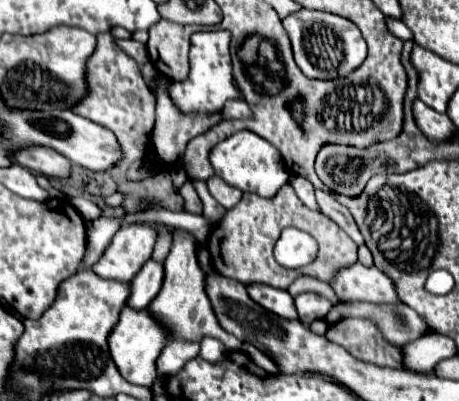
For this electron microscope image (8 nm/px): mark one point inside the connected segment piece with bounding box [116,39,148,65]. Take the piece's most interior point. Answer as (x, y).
(137, 51)

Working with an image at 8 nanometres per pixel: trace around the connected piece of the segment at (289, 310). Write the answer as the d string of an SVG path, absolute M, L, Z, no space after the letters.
M252 283L246 286L248 295L262 305L264 309L270 309L272 313L284 317L284 319L298 319L296 307L294 307L294 299L288 291L280 291L269 285L260 285L260 283Z

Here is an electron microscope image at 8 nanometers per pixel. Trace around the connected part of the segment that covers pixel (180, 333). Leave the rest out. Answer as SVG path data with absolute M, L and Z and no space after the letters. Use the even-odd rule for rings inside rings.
M174 229L172 233L172 249L170 255L164 261L164 285L156 299L150 303L150 311L156 319L160 319L166 329L172 333L174 339L186 339L186 341L200 341L202 337L216 337L220 339L228 351L238 351L242 342L234 335L227 333L216 321L214 309L210 305L210 299L204 291L206 277L200 269L196 249L206 245L204 241L198 241L190 231L186 229Z

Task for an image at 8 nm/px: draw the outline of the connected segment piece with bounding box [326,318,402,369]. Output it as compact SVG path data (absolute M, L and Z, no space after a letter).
M342 319L328 327L326 337L328 341L334 341L336 345L344 347L348 353L352 353L352 357L360 361L378 367L402 369L402 347L386 341L372 321Z

